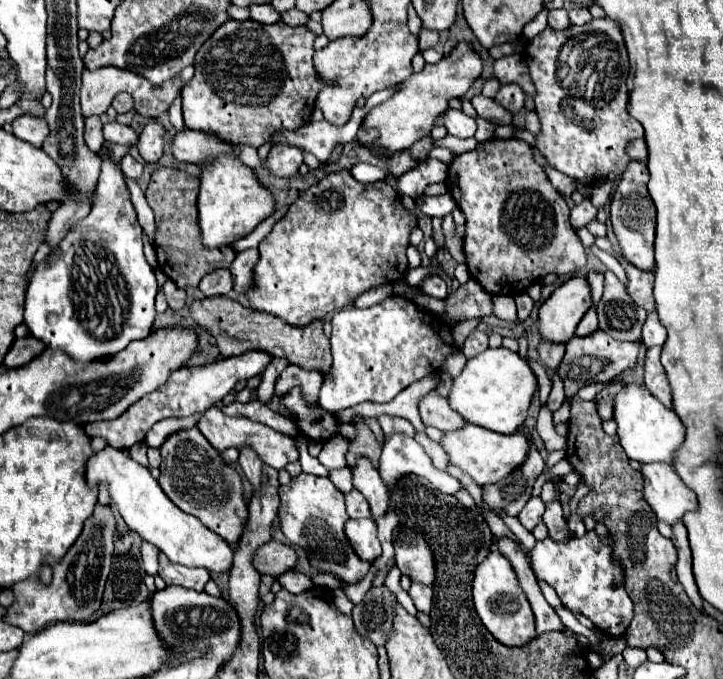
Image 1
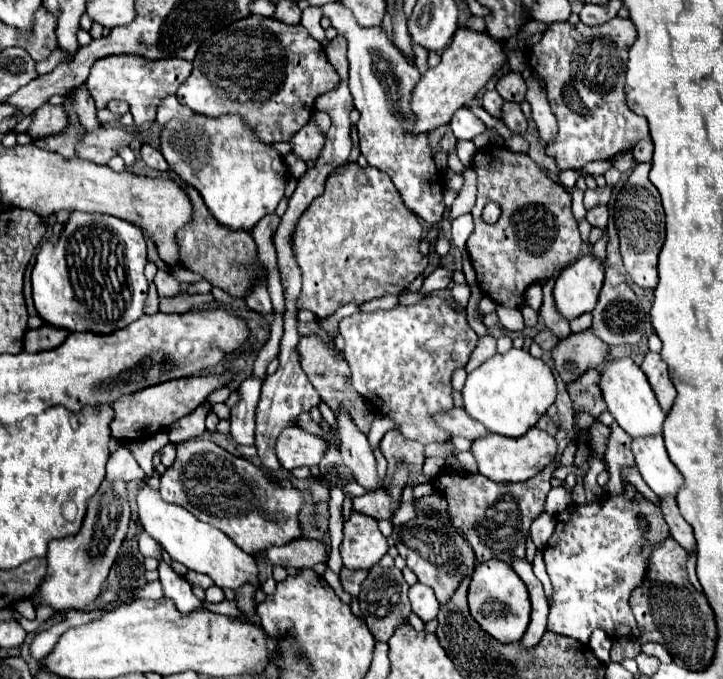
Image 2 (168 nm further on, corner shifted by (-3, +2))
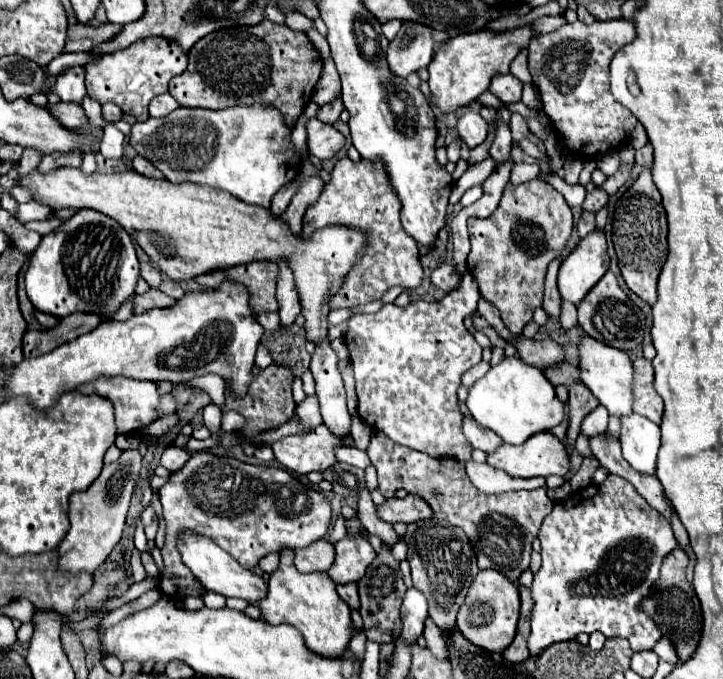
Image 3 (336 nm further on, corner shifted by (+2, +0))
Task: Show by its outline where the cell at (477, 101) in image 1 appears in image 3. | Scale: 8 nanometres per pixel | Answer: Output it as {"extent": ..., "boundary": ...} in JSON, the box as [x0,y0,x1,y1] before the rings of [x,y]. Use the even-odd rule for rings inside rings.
{"extent":[510,114,528,142],"boundary":[[[512,114],[512,116],[510,116],[510,130],[512,130],[512,138],[514,138],[514,142],[524,140],[526,134],[528,134],[526,120],[524,120],[520,114]]]}

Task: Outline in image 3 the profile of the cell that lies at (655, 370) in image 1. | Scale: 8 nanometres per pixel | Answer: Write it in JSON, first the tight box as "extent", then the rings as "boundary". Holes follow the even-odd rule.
{"extent":[634,358,664,424],"boundary":[[[646,358],[634,360],[634,412],[650,418],[654,424],[660,424],[664,402],[654,388],[654,368]]]}

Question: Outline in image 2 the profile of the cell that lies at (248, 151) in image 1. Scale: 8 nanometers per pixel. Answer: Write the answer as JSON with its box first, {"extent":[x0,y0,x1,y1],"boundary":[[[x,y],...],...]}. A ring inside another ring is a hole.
{"extent":[157,96,193,124],"boundary":[[[167,96],[157,108],[157,122],[159,124],[167,124],[171,118],[189,120],[191,116],[193,116],[193,112],[189,108],[183,108],[183,104],[179,104],[177,96]]]}

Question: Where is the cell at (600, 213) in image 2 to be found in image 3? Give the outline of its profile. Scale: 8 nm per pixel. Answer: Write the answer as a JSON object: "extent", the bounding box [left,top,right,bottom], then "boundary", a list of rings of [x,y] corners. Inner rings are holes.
{"extent":[582,188,608,214],"boundary":[[[596,188],[594,192],[588,192],[588,196],[586,196],[586,200],[584,200],[582,208],[584,208],[584,210],[588,210],[588,212],[592,212],[592,214],[596,214],[600,208],[604,208],[604,206],[606,206],[606,202],[608,202],[606,192],[604,192],[604,190],[600,190],[600,188]]]}

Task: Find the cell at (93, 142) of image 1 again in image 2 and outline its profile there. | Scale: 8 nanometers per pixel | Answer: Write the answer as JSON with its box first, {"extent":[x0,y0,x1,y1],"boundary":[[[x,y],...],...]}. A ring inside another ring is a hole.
{"extent":[73,84,99,132],"boundary":[[[81,84],[81,86],[73,88],[73,90],[75,90],[75,112],[79,112],[79,122],[81,122],[81,126],[83,126],[87,132],[97,130],[97,128],[99,128],[99,122],[97,122],[97,118],[95,118],[97,108],[95,108],[95,104],[93,104],[93,100],[91,100],[91,94],[87,92],[87,86]]]}

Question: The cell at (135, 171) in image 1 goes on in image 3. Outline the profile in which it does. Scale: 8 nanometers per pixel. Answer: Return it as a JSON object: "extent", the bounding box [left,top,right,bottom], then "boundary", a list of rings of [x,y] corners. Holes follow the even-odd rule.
{"extent":[100,126,124,158],"boundary":[[[116,126],[104,128],[104,138],[100,142],[100,154],[104,158],[122,158],[122,146],[124,146],[124,134]]]}

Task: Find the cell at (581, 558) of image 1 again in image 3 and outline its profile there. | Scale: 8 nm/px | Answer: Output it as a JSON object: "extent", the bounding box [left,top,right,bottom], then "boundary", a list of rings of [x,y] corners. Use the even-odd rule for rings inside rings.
{"extent":[530,474,678,656],"boundary":[[[610,474],[606,478],[604,484],[600,486],[586,486],[578,492],[572,494],[570,500],[564,500],[564,502],[556,502],[554,504],[554,510],[544,518],[542,522],[542,528],[538,532],[538,538],[542,542],[542,566],[540,570],[536,572],[534,576],[534,582],[532,582],[532,598],[534,598],[534,610],[532,610],[532,632],[530,632],[530,652],[532,656],[540,654],[542,648],[554,644],[554,642],[564,642],[564,640],[574,640],[580,632],[586,632],[586,634],[592,634],[592,632],[602,632],[606,638],[614,638],[614,636],[620,636],[620,638],[626,638],[630,644],[632,644],[632,650],[634,652],[642,652],[642,650],[652,650],[654,644],[662,638],[658,626],[654,624],[654,620],[650,616],[646,616],[644,612],[638,610],[638,602],[648,594],[650,586],[658,580],[658,570],[660,570],[660,564],[662,564],[662,558],[666,554],[670,554],[670,550],[674,550],[678,544],[676,544],[676,538],[672,534],[672,528],[670,528],[670,522],[666,522],[666,518],[662,518],[636,490],[634,486],[630,486],[630,482],[626,482],[624,478],[618,478],[614,474]]]}

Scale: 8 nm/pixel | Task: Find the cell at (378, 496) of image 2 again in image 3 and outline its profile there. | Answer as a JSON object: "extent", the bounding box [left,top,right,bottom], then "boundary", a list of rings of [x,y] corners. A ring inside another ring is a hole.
{"extent":[376,494,432,522],"boundary":[[[408,494],[406,498],[388,498],[376,506],[378,516],[384,522],[418,522],[432,518],[432,508],[424,502],[424,498],[416,494]]]}

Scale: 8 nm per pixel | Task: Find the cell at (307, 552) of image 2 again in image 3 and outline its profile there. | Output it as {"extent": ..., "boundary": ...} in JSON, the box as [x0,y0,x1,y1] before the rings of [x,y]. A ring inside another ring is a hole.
{"extent":[294,540,334,572],"boundary":[[[316,540],[306,548],[294,550],[294,564],[300,572],[322,572],[334,562],[334,546],[324,540]]]}

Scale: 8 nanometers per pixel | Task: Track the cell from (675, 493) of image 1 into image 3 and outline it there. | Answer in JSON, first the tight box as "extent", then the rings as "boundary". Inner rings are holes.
{"extent":[620,414,660,476],"boundary":[[[632,414],[630,418],[622,418],[620,444],[624,458],[632,468],[648,476],[656,474],[660,428],[654,422],[638,414]]]}

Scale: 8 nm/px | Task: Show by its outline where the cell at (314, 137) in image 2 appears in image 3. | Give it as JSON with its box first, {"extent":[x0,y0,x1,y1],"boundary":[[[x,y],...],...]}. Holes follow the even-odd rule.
{"extent":[306,118,344,160],"boundary":[[[308,118],[306,134],[308,134],[308,142],[306,142],[308,154],[320,160],[332,158],[344,146],[344,136],[334,126],[322,124],[316,118]]]}

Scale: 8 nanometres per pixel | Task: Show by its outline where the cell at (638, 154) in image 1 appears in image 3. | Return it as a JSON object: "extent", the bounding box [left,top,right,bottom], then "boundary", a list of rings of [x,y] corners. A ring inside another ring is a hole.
{"extent":[636,144,652,168],"boundary":[[[650,144],[642,146],[640,150],[636,150],[636,164],[644,166],[644,168],[652,166],[652,146]]]}

